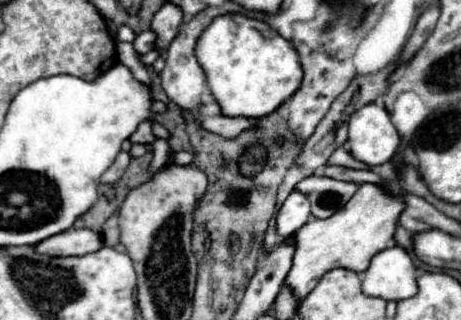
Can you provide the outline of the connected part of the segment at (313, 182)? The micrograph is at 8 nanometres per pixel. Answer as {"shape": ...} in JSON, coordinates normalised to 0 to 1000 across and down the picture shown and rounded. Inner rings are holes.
{"shape":[[[670,550],[640,581],[657,600],[675,631],[675,669],[683,681],[714,681],[722,675],[757,619],[774,600],[770,569],[740,569],[709,550]]]}

